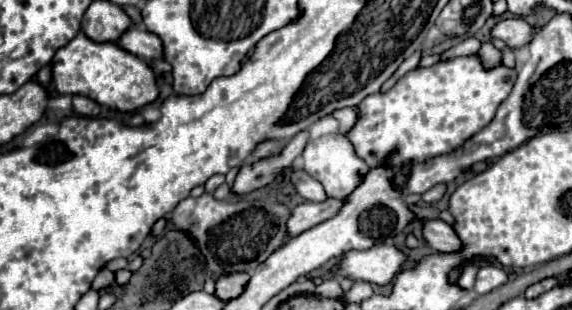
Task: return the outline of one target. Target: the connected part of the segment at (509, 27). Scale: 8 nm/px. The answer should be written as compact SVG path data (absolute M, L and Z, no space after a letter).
M505 18L491 28L491 38L505 40L511 48L521 48L531 42L531 26L523 18Z

